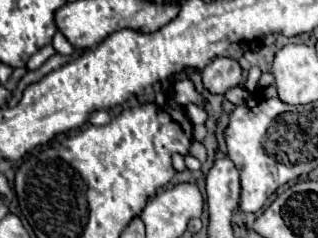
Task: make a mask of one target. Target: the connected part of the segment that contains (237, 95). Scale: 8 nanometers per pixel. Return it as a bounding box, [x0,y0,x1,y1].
[225,87,249,105]

